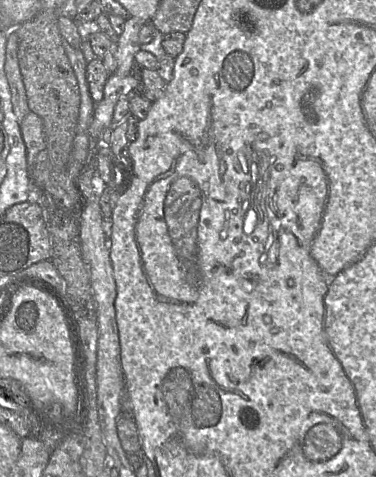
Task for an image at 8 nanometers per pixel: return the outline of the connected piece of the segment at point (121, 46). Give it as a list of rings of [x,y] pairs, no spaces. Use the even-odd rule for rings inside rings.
[[[128,17],[124,30],[118,38],[117,68],[114,74],[127,76],[135,72],[135,55],[140,50],[139,32],[147,21],[141,18]]]

